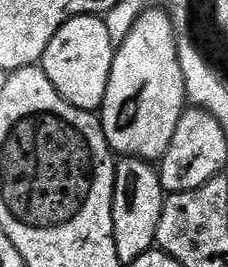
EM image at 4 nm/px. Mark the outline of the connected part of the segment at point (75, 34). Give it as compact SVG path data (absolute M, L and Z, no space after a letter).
M102 16L74 17L62 25L57 35L53 35L53 39L49 39L41 68L45 75L49 75L49 83L53 83L59 94L69 103L73 103L73 107L95 113L103 108L116 46Z

